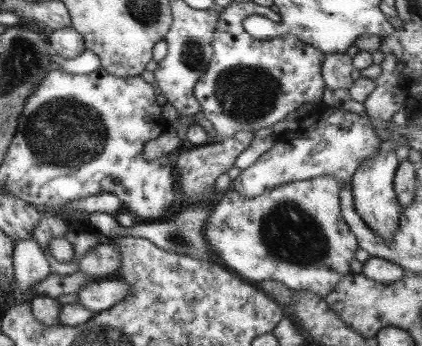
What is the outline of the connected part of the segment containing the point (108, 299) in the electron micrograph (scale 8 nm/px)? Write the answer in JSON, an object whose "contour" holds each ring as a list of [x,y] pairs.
{"contour":[[[120,279],[90,282],[77,292],[77,302],[91,313],[112,308],[112,304],[124,300],[130,294],[130,285]]]}

